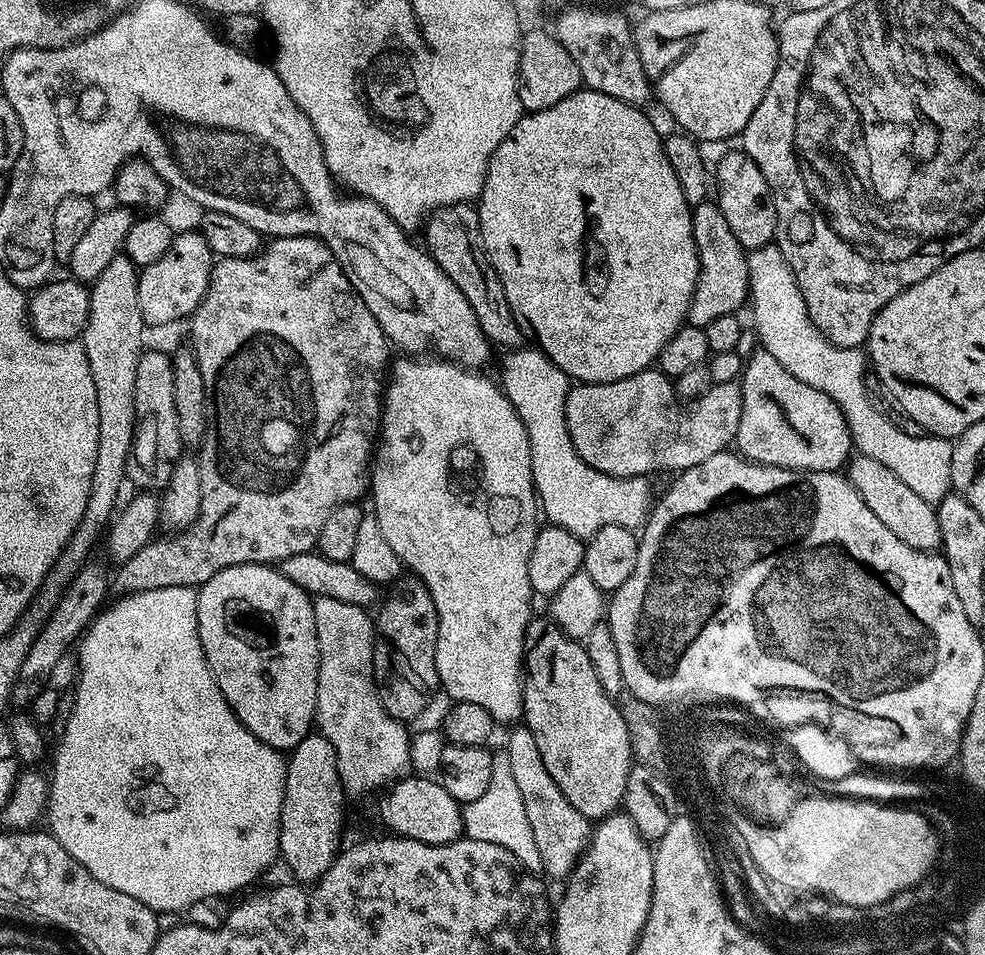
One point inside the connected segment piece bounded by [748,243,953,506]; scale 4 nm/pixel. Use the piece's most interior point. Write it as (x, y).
(923, 462)

